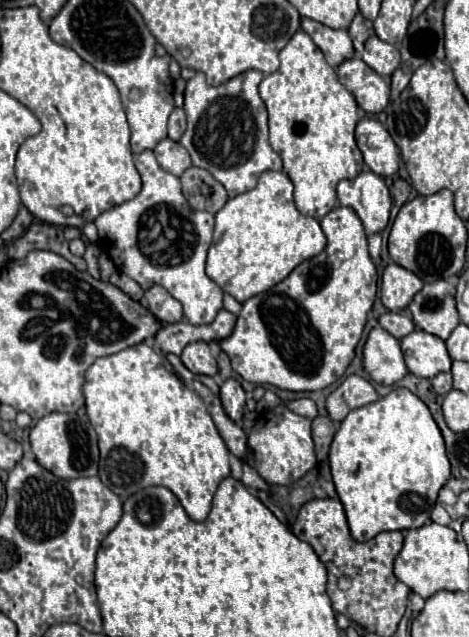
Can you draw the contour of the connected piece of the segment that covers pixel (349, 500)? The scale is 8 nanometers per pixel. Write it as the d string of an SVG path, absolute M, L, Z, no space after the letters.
M404 387L392 389L386 397L348 413L330 447L330 469L356 541L370 541L384 531L422 527L430 519L438 491L450 479L450 461L446 459L444 439L436 421L426 403Z

